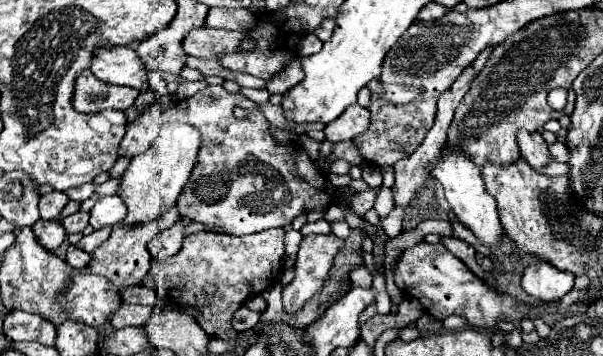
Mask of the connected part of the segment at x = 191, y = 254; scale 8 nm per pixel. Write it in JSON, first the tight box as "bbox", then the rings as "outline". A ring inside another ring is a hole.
{"bbox":[153,228,283,340],"outline":[[[283,228],[263,230],[249,236],[225,236],[217,232],[195,232],[183,238],[183,248],[177,256],[153,268],[157,294],[161,298],[183,300],[195,306],[201,316],[199,324],[211,338],[231,340],[237,332],[231,330],[231,320],[245,298],[261,294],[277,280],[283,258]]]}

